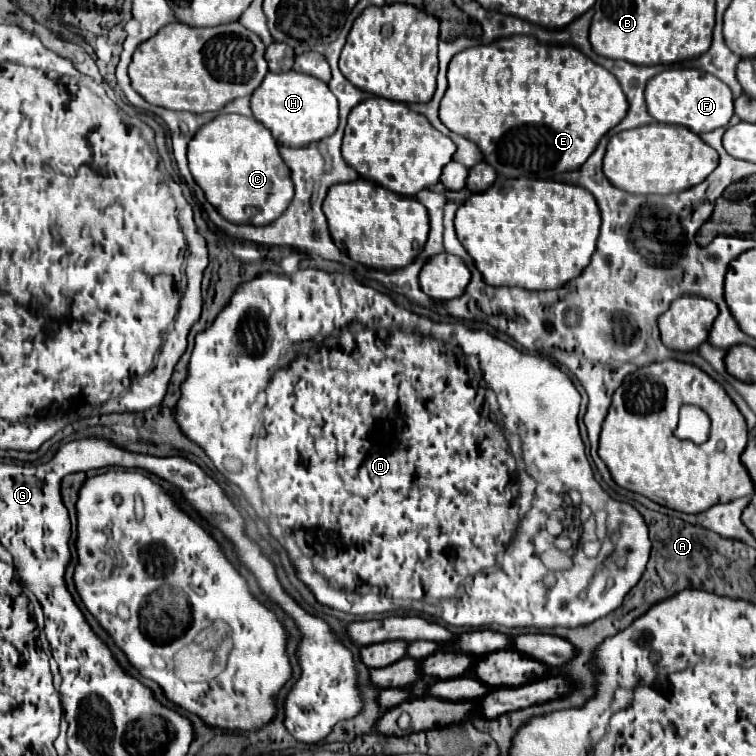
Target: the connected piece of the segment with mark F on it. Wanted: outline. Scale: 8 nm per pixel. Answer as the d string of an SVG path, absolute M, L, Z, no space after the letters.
M667 69L655 75L645 89L645 103L649 115L659 123L683 125L697 135L725 127L733 115L731 89L717 77L697 69Z

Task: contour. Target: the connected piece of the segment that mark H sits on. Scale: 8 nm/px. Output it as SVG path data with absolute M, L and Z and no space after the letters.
M267 73L259 89L251 95L253 117L265 125L277 143L285 147L305 147L335 133L339 125L337 97L329 91L327 83L303 73Z

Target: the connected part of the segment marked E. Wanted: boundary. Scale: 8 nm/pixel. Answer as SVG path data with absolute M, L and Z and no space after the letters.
M519 35L519 37L503 37L497 39L489 45L479 45L479 47L469 47L463 53L457 53L451 63L449 63L449 71L447 71L447 79L449 79L449 89L445 93L445 97L441 99L441 109L439 109L439 117L441 123L453 131L459 133L463 137L467 137L469 141L475 141L475 145L479 145L481 153L485 155L485 161L503 177L531 177L531 179L553 179L559 173L565 171L575 171L583 165L583 161L587 161L587 157L595 151L599 139L613 129L627 113L627 99L621 91L621 85L617 81L615 75L611 75L607 69L603 69L601 65L595 65L591 59L583 57L583 53L579 53L575 47L571 45L543 45L539 41L535 41L529 35Z

